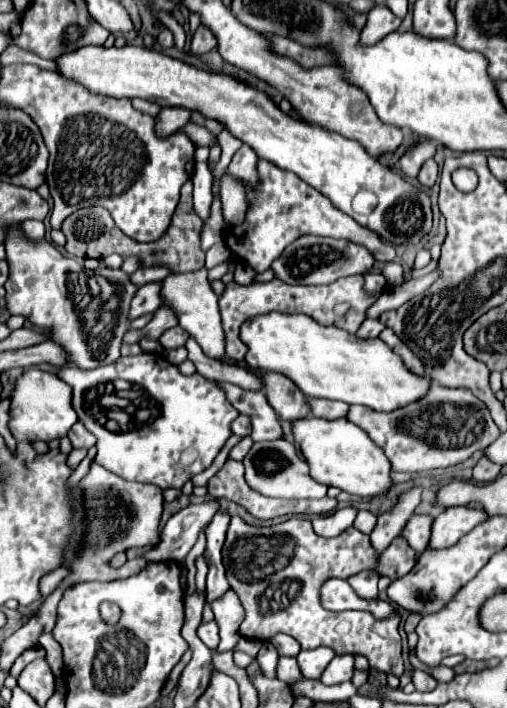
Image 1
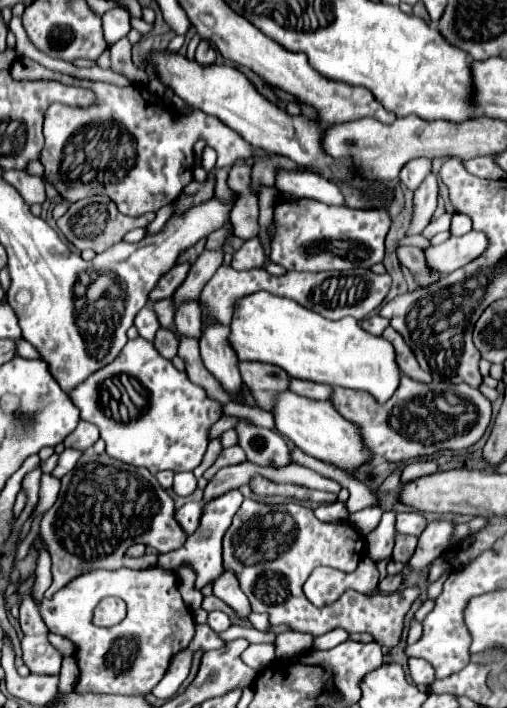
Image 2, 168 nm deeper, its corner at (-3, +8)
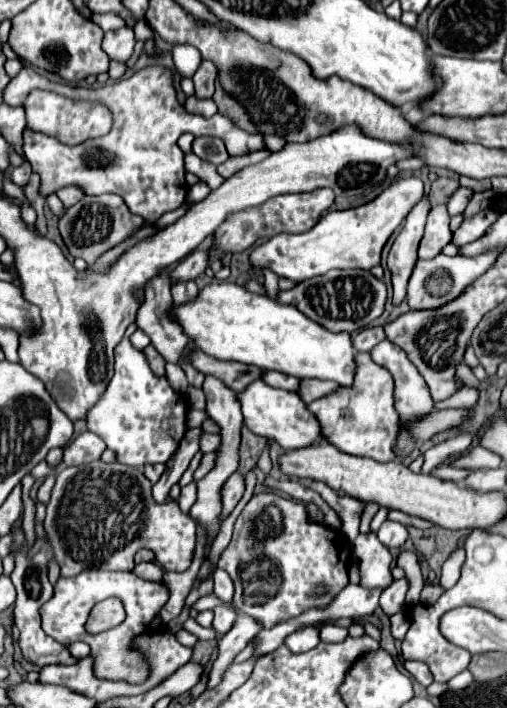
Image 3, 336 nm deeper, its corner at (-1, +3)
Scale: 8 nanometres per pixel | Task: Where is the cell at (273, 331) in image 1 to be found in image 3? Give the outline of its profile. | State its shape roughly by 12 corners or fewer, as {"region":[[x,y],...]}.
{"region":[[235,282],[169,316],[199,350],[353,384],[349,334]]}

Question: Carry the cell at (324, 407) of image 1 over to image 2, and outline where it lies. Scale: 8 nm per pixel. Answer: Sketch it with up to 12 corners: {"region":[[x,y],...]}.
{"region":[[291,379],[293,393],[329,401],[333,387]]}

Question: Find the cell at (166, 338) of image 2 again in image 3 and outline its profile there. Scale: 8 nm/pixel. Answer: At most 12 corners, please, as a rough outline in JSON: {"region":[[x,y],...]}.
{"region":[[151,344],[143,352],[155,376],[165,376],[165,360]]}

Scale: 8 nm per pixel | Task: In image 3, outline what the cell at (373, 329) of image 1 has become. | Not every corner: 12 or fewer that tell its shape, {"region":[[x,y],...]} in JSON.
{"region":[[381,326],[365,328],[353,336],[353,346],[371,352],[385,332]]}

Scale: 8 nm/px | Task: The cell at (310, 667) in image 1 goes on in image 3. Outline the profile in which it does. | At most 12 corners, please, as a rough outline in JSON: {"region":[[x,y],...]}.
{"region":[[327,624],[321,628],[321,640],[345,640],[347,628]]}

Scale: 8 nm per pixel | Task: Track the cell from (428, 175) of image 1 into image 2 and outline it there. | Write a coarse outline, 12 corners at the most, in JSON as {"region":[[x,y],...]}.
{"region":[[437,175],[417,187],[407,235],[419,235],[437,207]]}

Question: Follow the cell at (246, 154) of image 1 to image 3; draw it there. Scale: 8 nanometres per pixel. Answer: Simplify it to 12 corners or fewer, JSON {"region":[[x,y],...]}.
{"region":[[262,269],[267,296],[276,300],[279,277],[271,270]]}

